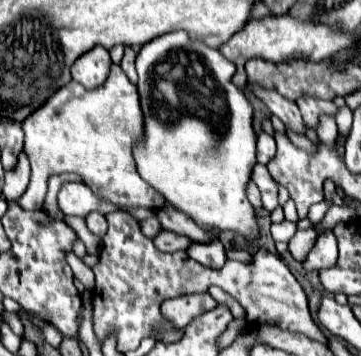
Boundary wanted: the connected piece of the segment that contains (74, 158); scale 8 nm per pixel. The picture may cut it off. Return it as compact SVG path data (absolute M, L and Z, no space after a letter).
M112 64L105 85L89 91L71 81L61 87L45 105L35 109L23 123L25 153L31 161L31 183L19 199L21 209L35 211L43 207L47 179L59 173L77 173L83 183L105 201L121 205L119 209L145 207L161 209L165 199L151 185L141 181L133 161L133 141L141 135L141 105L137 87L125 77L118 64Z

